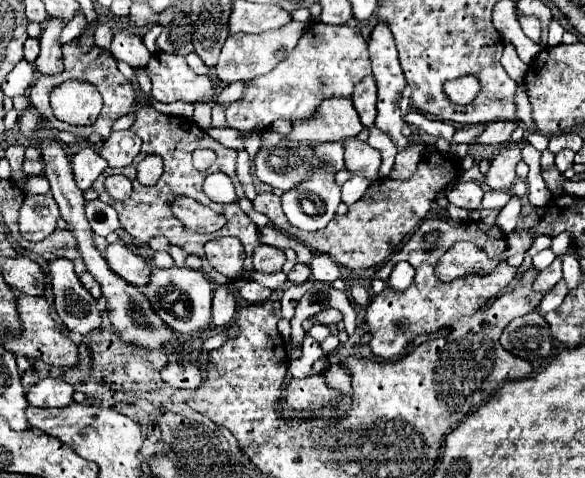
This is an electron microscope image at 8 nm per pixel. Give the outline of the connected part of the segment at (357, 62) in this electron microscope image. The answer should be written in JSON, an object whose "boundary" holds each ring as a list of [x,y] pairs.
{"boundary":[[[315,22],[283,62],[279,62],[269,74],[247,82],[243,96],[225,112],[227,124],[241,132],[263,132],[279,118],[289,122],[311,120],[325,98],[353,96],[355,84],[372,75],[365,44],[367,42],[359,28]]]}

